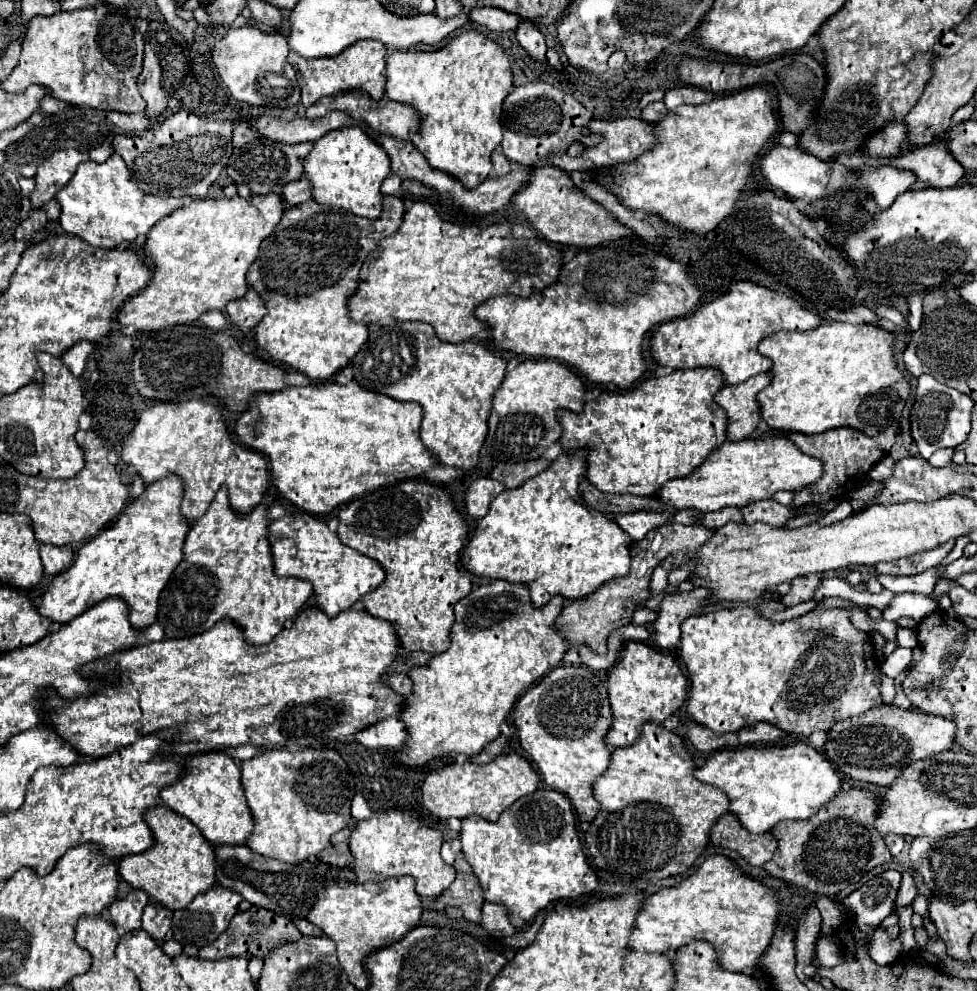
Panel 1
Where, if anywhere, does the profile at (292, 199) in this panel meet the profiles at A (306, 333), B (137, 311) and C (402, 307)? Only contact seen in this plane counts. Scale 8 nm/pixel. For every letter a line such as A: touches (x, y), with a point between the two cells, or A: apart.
A: touches (299, 203)
B: touches (283, 199)
C: apart

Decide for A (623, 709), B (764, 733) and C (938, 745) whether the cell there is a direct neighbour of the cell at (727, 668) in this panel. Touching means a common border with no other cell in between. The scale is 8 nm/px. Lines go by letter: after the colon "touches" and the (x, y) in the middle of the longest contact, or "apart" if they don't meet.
A: touches (687, 691)
B: touches (768, 723)
C: touches (856, 715)

